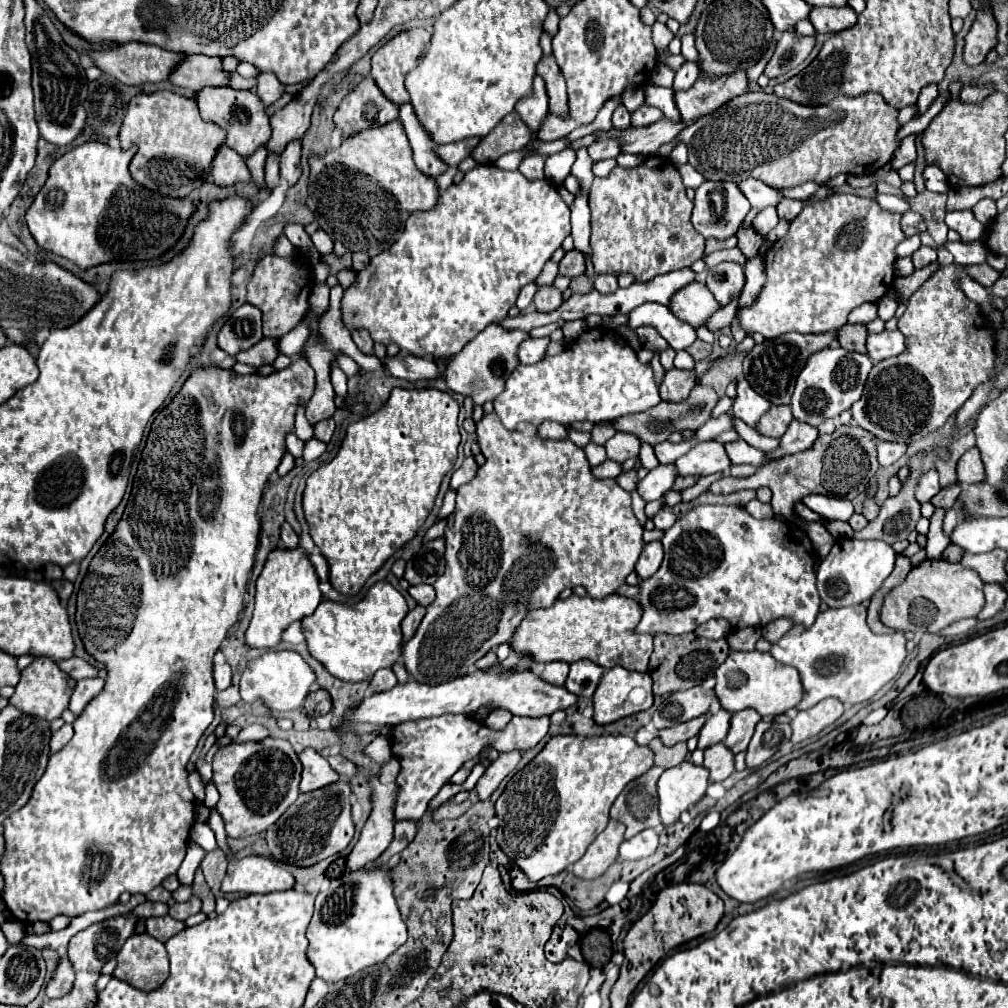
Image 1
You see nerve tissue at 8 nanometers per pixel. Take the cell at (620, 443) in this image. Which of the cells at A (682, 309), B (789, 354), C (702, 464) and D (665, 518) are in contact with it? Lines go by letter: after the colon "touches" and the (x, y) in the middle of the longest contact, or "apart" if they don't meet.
A: apart
B: apart
C: apart
D: apart

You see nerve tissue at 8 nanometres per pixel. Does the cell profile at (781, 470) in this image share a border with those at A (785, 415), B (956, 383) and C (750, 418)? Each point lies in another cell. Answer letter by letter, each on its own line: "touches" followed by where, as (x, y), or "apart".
A: apart
B: touches (864, 429)
C: apart

